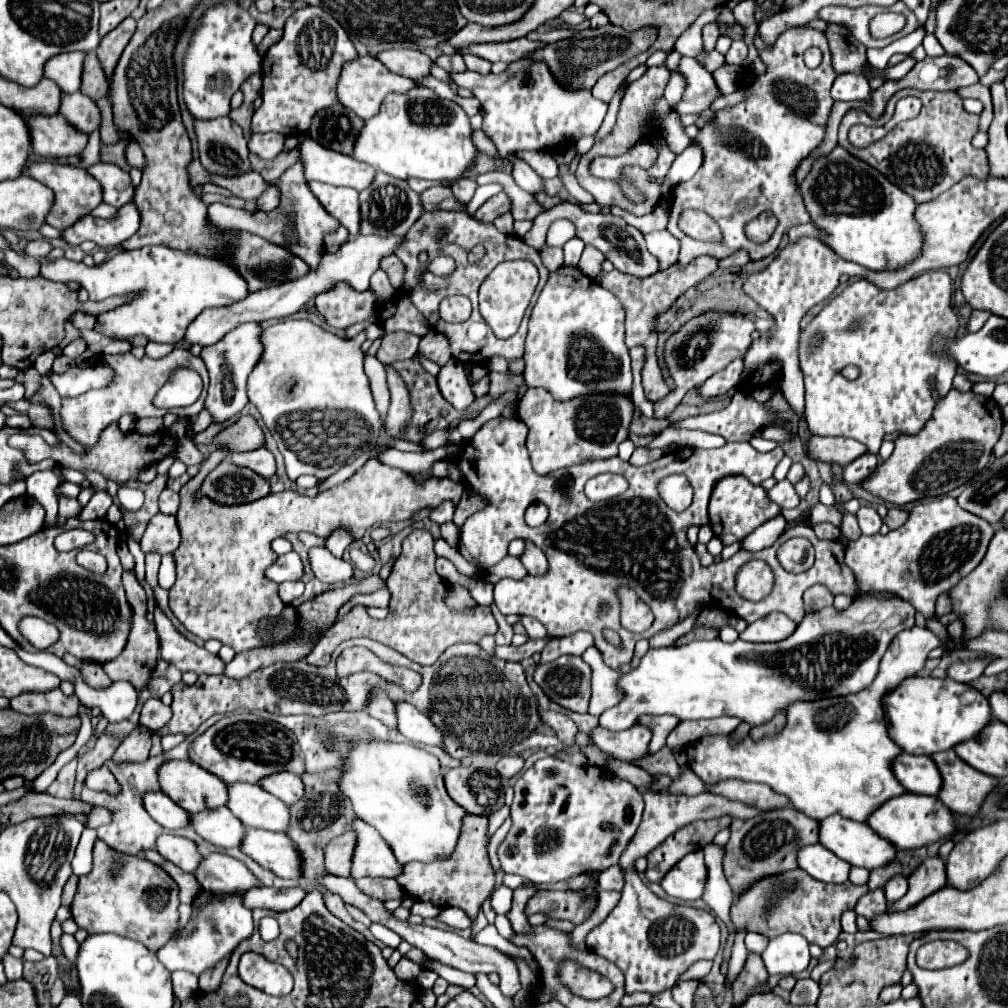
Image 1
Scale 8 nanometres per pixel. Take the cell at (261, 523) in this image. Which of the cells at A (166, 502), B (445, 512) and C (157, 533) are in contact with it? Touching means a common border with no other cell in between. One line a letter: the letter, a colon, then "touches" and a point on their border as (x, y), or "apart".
A: touches (179, 504)
B: touches (443, 502)
C: touches (179, 532)

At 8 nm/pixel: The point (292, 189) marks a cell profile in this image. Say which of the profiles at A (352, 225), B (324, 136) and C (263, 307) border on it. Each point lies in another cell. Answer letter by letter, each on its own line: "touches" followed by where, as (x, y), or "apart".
A: touches (321, 204)
B: apart
C: touches (319, 261)

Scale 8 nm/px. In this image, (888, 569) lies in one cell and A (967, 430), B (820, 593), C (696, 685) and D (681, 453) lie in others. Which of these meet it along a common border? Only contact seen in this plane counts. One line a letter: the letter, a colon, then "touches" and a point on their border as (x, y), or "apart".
A: touches (933, 497)
B: apart
C: touches (904, 599)
D: touches (852, 571)

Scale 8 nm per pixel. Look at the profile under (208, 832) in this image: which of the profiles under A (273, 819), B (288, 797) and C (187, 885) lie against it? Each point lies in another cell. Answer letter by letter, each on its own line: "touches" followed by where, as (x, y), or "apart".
A: touches (235, 815)
B: apart
C: apart

